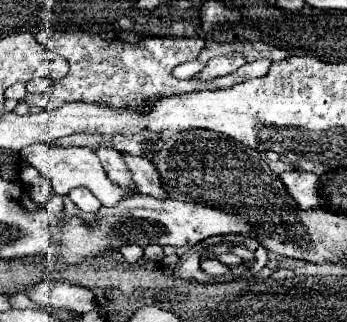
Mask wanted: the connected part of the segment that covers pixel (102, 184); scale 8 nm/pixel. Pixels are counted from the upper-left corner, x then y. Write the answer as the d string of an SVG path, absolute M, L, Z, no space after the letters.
M40 141L40 143L34 143L34 145L28 145L28 147L20 149L20 155L22 155L22 159L26 159L30 165L34 165L52 183L52 187L54 187L57 195L68 195L70 189L86 187L86 189L90 189L102 201L104 207L112 207L112 205L116 205L116 201L120 201L120 199L130 195L128 191L124 191L122 187L114 185L106 177L98 157L88 147L58 147L52 141L50 143L48 141L46 143Z

